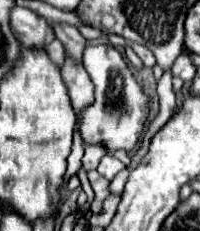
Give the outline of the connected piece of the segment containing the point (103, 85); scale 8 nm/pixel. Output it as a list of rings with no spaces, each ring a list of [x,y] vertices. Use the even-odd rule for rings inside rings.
[[[111,44],[87,46],[83,52],[83,66],[95,86],[95,104],[81,112],[81,136],[85,144],[103,144],[107,152],[137,148],[147,118],[147,96],[135,82],[125,56]]]

